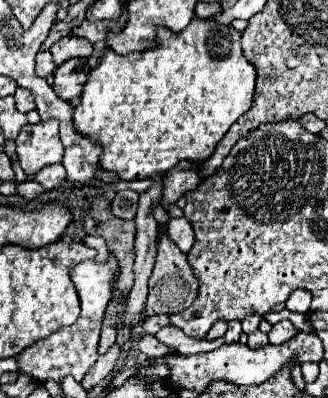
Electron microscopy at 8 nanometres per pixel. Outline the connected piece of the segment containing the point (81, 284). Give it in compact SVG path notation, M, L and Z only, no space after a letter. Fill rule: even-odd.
M110 256L106 264L96 264L94 260L86 260L72 268L70 278L76 292L80 292L80 304L82 304L80 318L76 320L76 324L60 328L58 332L52 332L50 336L38 340L36 344L28 346L20 356L16 356L22 374L32 374L32 378L38 382L46 382L46 380L60 382L64 376L74 376L74 380L80 382L86 376L90 366L94 366L98 360L96 348L100 340L102 318L110 300L112 268L118 268L118 262L114 260L114 256Z

